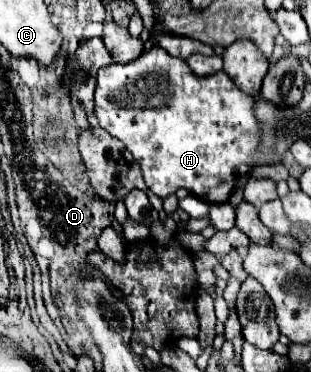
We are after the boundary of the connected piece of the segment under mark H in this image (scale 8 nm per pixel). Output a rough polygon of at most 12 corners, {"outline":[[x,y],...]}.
{"outline":[[157,45],[99,71],[93,113],[161,199],[225,203],[253,97]]}

